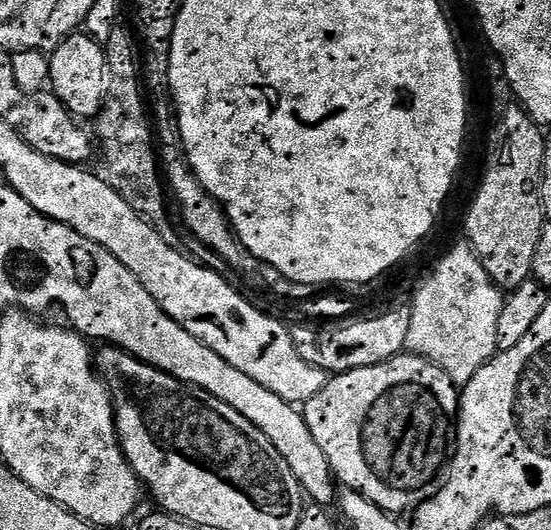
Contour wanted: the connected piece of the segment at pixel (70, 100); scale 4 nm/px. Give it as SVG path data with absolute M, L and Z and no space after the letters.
M75 31L49 54L49 60L48 85L54 96L59 97L75 117L79 119L97 118L105 106L108 88L108 66L103 42L94 40L85 31Z

